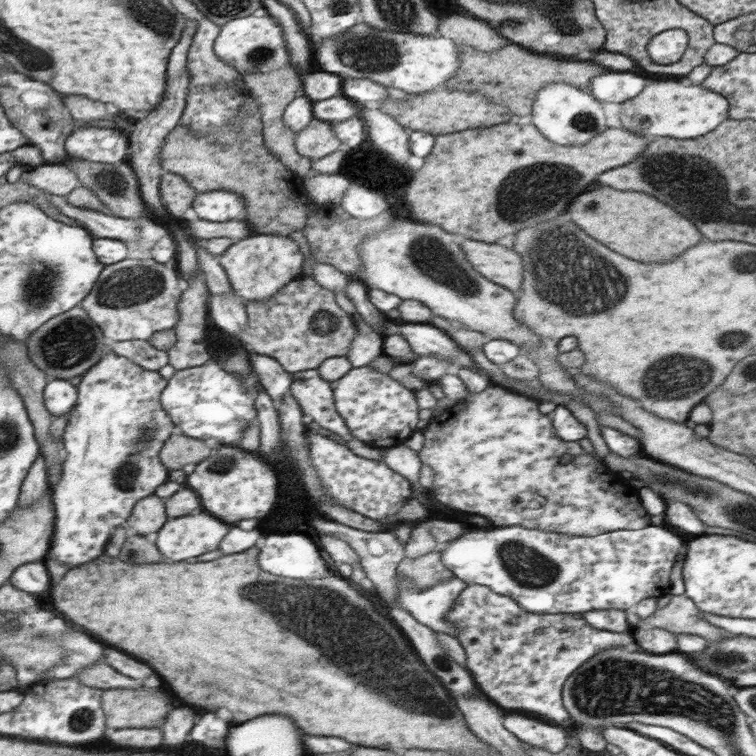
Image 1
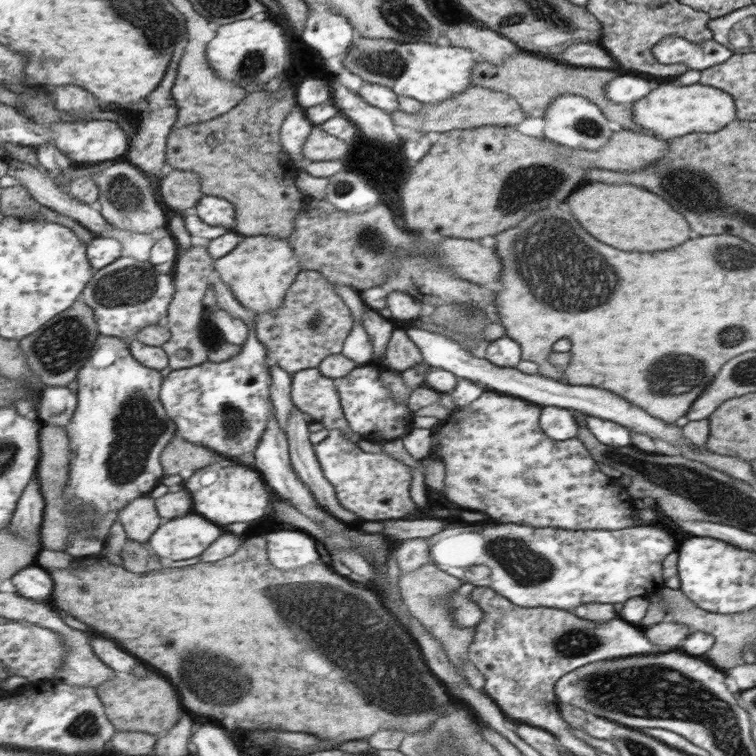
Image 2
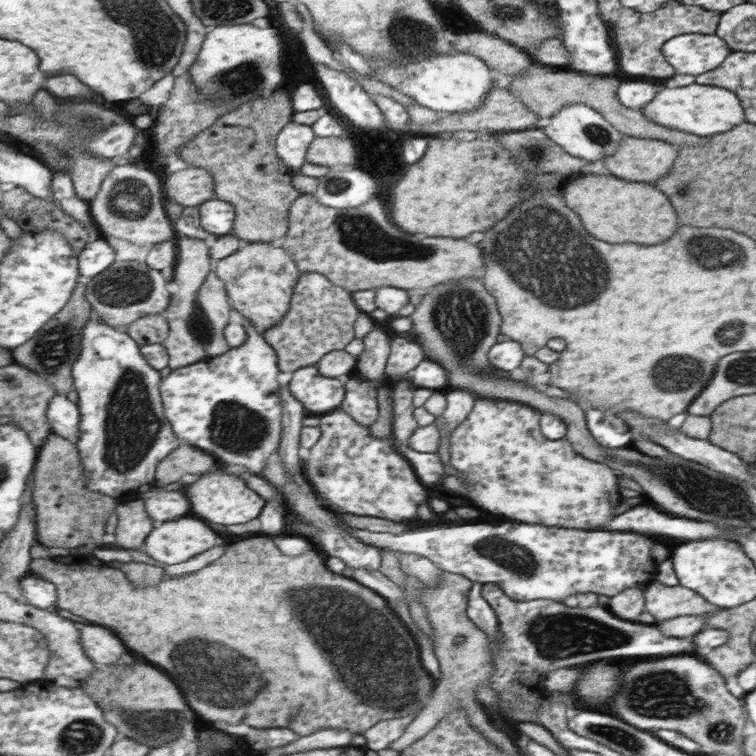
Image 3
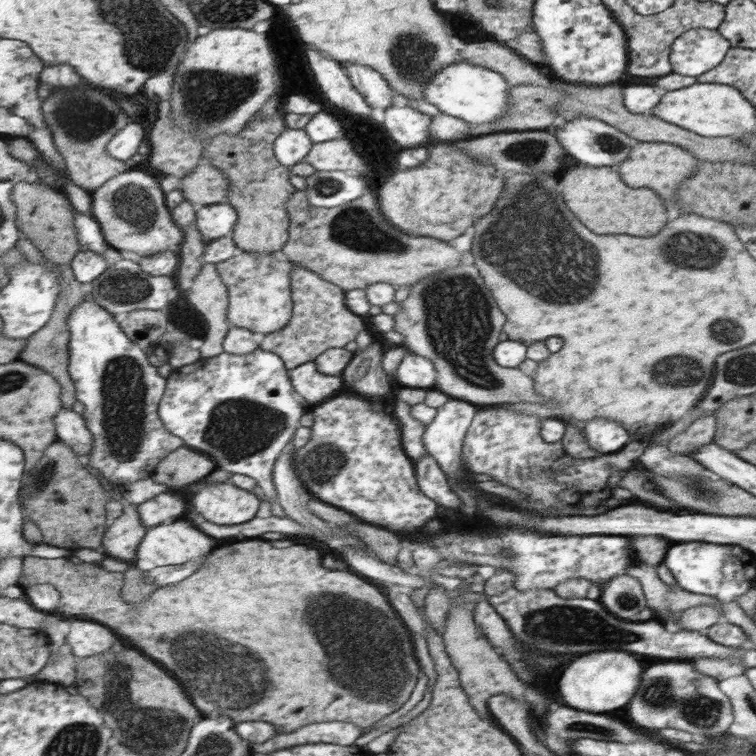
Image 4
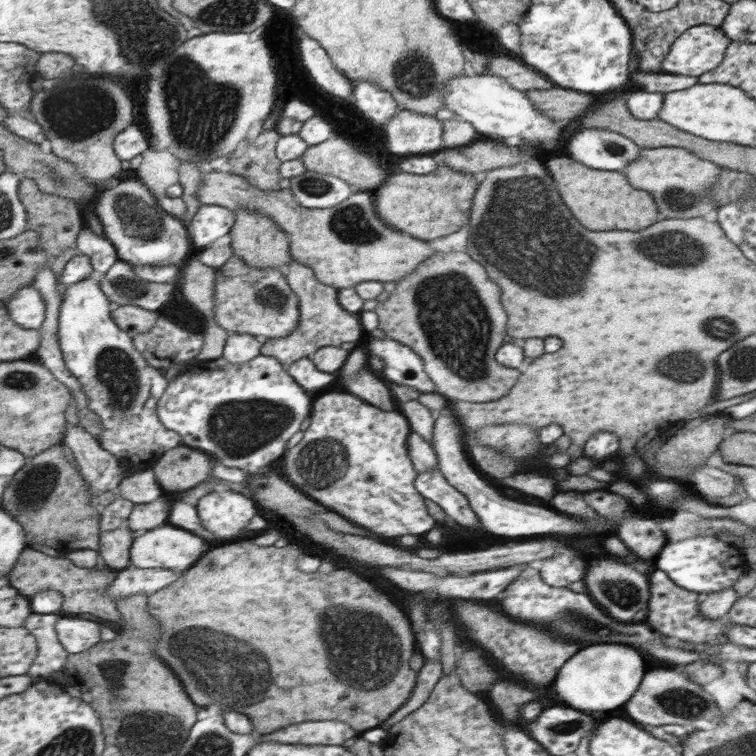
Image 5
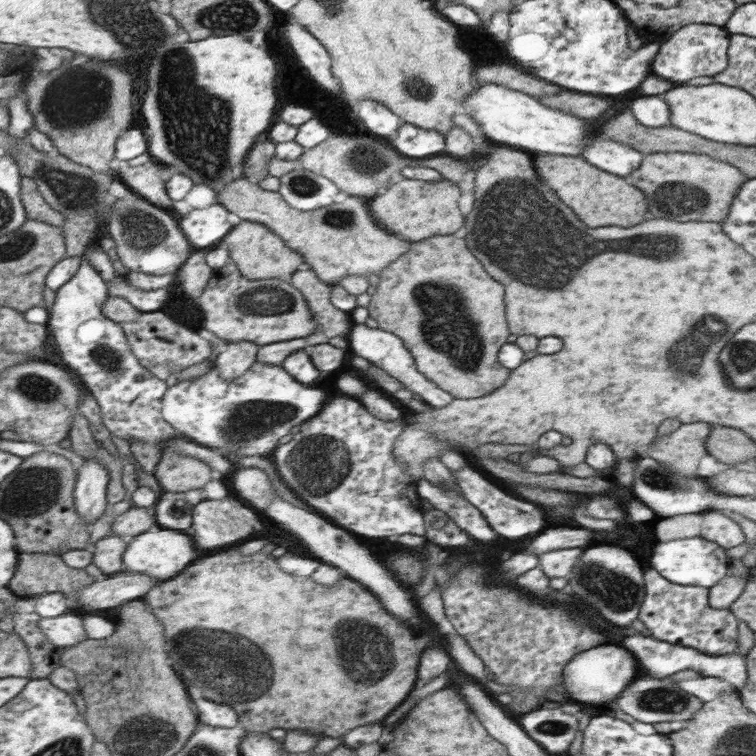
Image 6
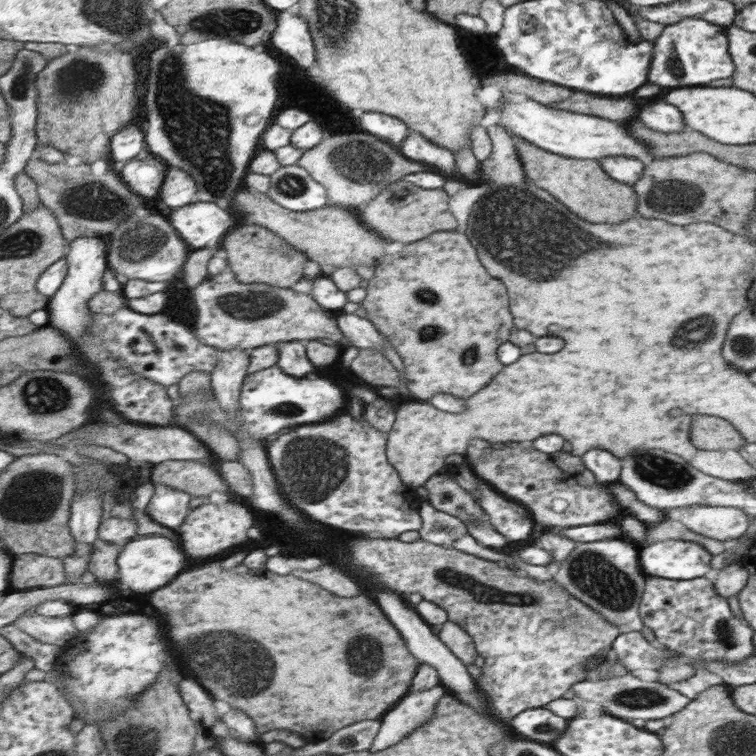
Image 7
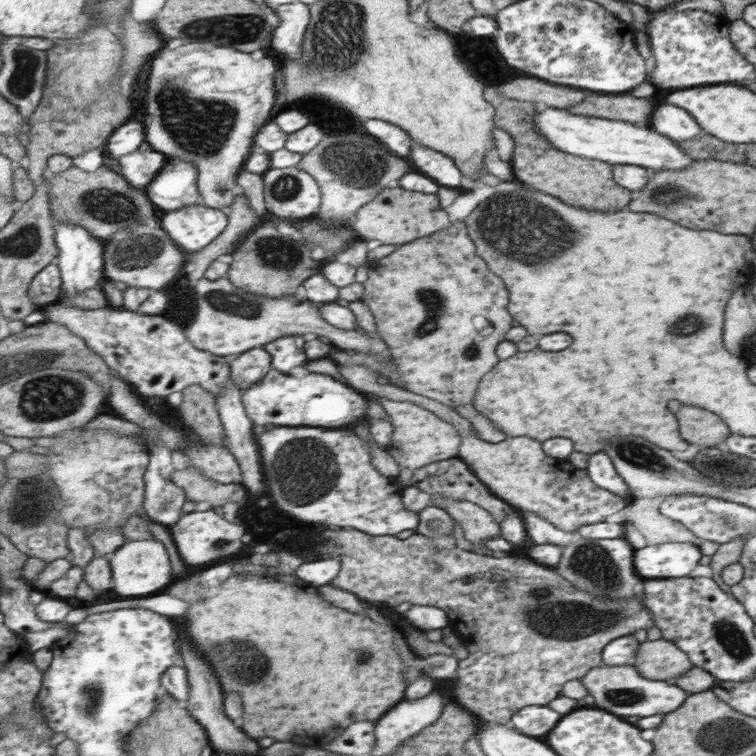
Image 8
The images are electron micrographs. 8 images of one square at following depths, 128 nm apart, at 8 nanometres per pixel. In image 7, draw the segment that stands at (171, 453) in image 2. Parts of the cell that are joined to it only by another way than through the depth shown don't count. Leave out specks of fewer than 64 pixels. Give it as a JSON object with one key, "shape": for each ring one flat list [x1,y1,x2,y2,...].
{"shape":[[165,460,151,469,151,482,160,483,187,492,191,497,209,496,215,490,230,492,215,467,206,467,199,461]]}

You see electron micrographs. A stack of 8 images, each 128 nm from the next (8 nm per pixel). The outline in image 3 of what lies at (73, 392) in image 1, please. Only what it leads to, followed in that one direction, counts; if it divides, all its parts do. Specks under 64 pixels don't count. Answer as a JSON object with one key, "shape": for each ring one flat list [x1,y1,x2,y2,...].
{"shape":[[59,393,51,401,48,418,53,430,78,444,82,438,82,416,79,403,74,403,66,395]]}

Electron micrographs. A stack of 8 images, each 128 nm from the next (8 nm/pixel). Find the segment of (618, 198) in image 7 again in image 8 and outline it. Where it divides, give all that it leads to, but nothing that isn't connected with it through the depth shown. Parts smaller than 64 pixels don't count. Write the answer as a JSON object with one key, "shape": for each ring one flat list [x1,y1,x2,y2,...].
{"shape":[[516,101,514,104,514,109,508,112,496,112,496,123,513,136,515,149,512,170,516,180,532,184,532,188,548,192,552,196,560,196,560,200,572,200,572,204,580,204,592,210,620,210,630,202,630,191,612,178,613,166,610,163,571,155,557,149,542,133,536,132,528,103]]}

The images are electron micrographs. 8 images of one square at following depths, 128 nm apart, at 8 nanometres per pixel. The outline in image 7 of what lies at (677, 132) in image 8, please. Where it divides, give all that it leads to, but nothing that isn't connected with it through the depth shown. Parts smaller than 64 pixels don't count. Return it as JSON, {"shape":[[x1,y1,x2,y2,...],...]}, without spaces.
{"shape":[[652,102,644,106,644,112,638,112,636,116,640,116,640,121,644,122,648,128,654,128,658,132,682,132,684,126,684,118,680,114,680,110,676,106,670,106,666,102]]}

